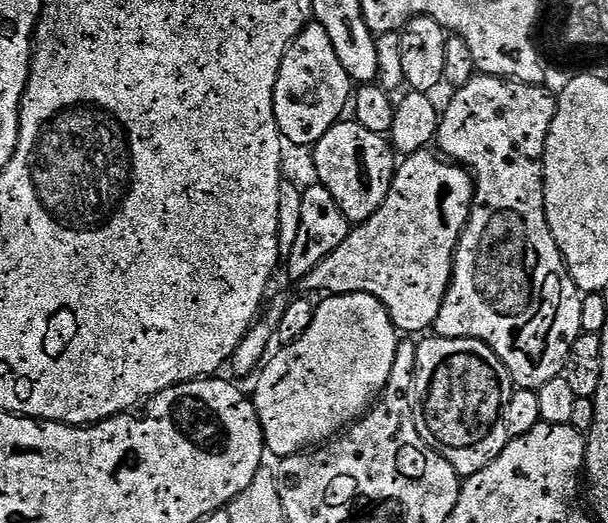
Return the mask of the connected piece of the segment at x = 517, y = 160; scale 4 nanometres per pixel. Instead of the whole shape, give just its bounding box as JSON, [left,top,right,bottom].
[434,74,582,389]

